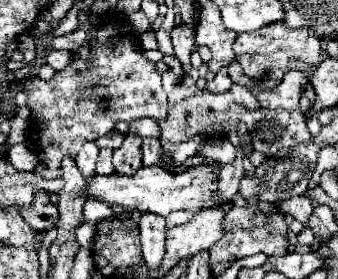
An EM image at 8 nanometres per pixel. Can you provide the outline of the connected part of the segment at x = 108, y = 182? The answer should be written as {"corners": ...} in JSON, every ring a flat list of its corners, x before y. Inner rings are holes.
{"corners":[[152,165,152,167,140,167,134,175,94,175,86,179,84,187,84,197,102,201,106,205,120,205,126,213,130,211,142,211,142,213,156,213,162,217,168,217,172,211,178,209,190,209,192,213,198,213,202,207,212,207,214,201,210,193,216,189,216,179,210,175,208,167,190,167,184,173,170,175,162,171,162,167]]}

